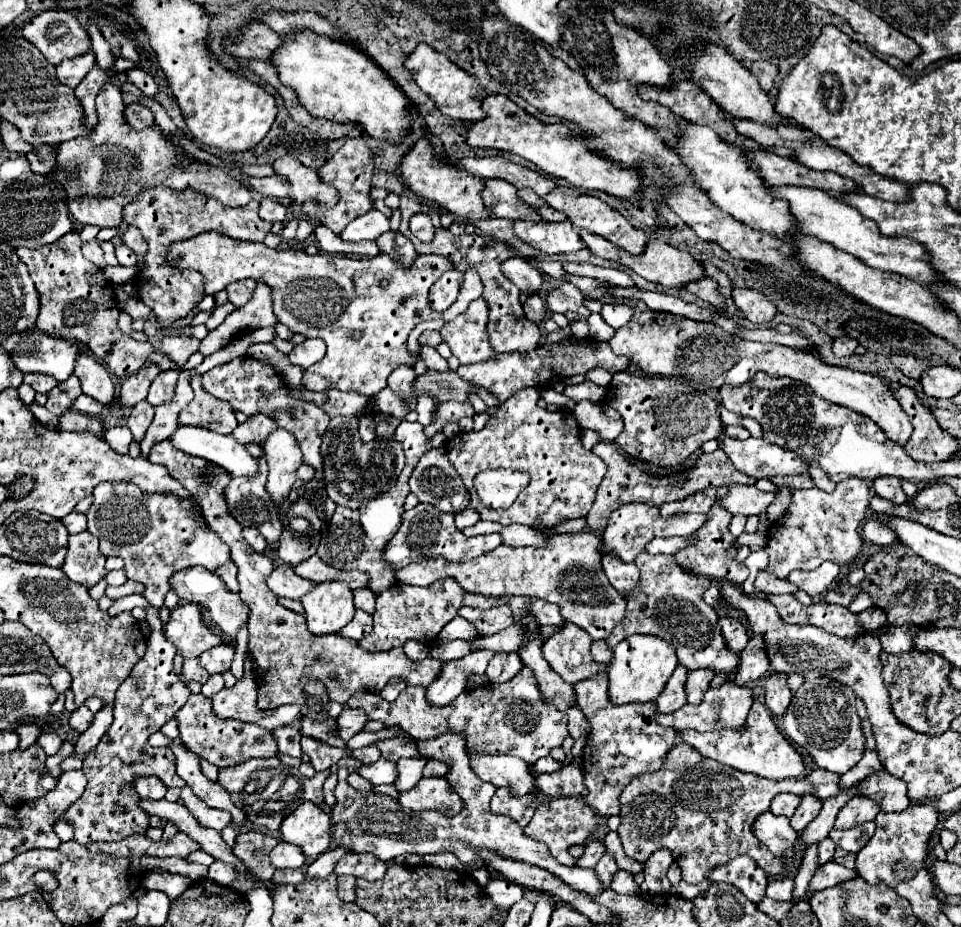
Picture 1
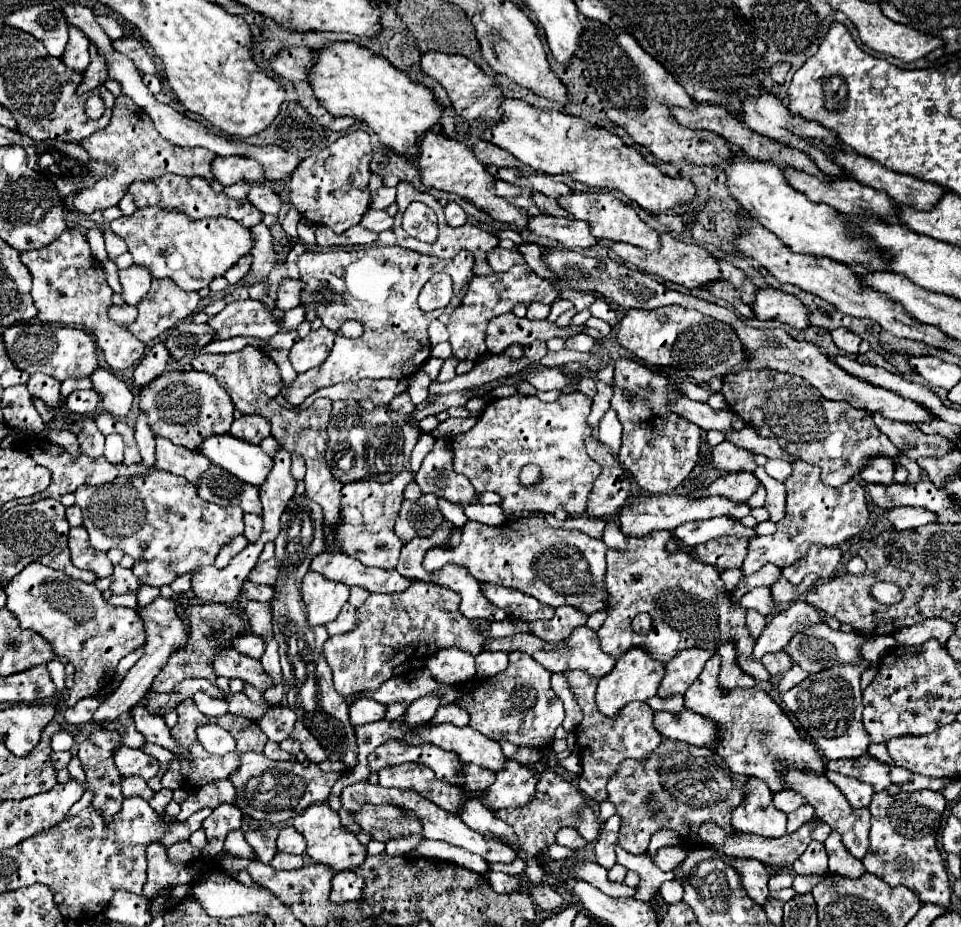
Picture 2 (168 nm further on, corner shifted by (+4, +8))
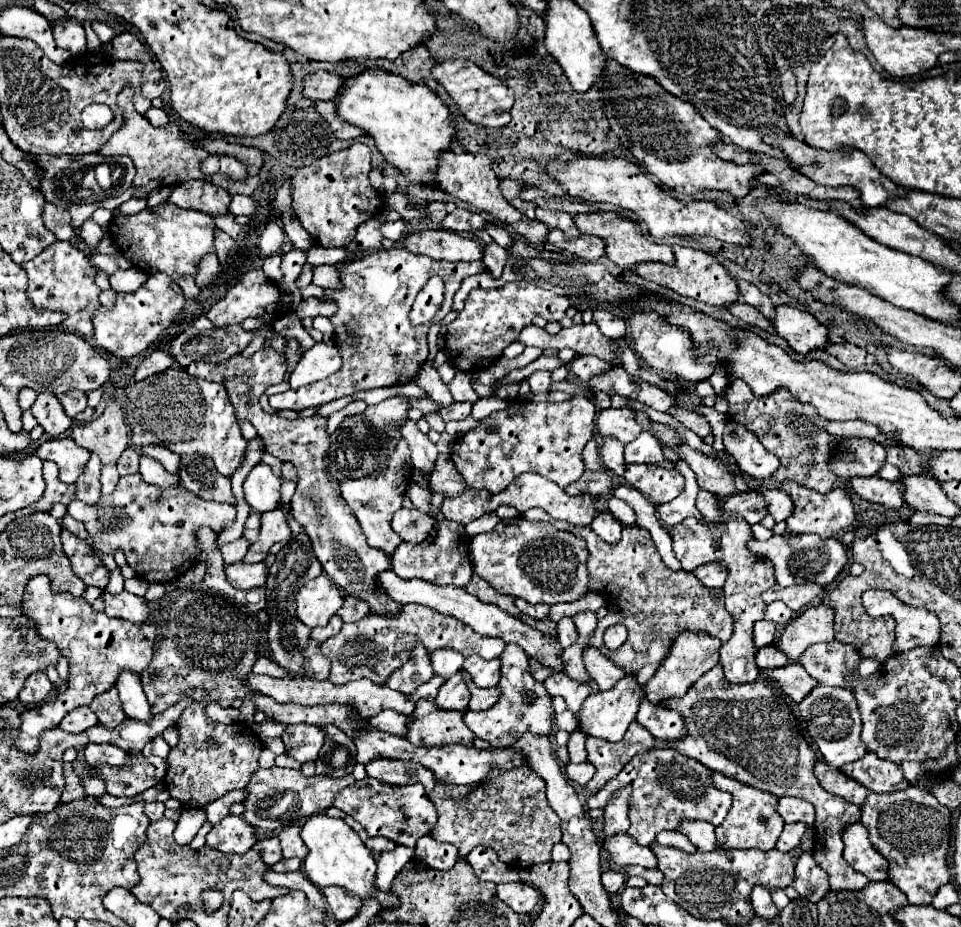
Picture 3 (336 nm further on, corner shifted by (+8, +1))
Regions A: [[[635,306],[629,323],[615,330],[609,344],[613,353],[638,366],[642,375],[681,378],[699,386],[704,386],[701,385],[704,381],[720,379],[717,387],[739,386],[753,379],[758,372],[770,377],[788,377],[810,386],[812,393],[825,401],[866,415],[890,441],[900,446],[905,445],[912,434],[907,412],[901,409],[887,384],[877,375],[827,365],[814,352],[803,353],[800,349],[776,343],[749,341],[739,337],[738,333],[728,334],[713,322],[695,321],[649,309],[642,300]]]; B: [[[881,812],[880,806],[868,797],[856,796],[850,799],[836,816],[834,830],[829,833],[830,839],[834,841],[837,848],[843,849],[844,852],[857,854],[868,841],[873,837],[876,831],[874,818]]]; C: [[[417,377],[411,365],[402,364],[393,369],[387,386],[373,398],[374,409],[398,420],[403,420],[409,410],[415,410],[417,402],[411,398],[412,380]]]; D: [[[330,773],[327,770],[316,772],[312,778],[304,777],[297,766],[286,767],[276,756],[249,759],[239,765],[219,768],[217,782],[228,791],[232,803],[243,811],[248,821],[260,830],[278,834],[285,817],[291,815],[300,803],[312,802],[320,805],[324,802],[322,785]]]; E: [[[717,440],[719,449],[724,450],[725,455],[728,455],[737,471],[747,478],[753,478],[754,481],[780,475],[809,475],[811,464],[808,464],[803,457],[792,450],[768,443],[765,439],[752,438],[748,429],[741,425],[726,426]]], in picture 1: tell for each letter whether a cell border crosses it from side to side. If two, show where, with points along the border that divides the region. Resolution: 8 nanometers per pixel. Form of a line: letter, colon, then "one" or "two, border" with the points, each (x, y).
A: one
B: two, border (873, 821), (862, 822), (848, 829), (834, 829)
C: two, border (386, 386), (399, 395), (409, 409)
D: one
E: two, border (723, 431), (731, 438), (744, 439), (750, 436)

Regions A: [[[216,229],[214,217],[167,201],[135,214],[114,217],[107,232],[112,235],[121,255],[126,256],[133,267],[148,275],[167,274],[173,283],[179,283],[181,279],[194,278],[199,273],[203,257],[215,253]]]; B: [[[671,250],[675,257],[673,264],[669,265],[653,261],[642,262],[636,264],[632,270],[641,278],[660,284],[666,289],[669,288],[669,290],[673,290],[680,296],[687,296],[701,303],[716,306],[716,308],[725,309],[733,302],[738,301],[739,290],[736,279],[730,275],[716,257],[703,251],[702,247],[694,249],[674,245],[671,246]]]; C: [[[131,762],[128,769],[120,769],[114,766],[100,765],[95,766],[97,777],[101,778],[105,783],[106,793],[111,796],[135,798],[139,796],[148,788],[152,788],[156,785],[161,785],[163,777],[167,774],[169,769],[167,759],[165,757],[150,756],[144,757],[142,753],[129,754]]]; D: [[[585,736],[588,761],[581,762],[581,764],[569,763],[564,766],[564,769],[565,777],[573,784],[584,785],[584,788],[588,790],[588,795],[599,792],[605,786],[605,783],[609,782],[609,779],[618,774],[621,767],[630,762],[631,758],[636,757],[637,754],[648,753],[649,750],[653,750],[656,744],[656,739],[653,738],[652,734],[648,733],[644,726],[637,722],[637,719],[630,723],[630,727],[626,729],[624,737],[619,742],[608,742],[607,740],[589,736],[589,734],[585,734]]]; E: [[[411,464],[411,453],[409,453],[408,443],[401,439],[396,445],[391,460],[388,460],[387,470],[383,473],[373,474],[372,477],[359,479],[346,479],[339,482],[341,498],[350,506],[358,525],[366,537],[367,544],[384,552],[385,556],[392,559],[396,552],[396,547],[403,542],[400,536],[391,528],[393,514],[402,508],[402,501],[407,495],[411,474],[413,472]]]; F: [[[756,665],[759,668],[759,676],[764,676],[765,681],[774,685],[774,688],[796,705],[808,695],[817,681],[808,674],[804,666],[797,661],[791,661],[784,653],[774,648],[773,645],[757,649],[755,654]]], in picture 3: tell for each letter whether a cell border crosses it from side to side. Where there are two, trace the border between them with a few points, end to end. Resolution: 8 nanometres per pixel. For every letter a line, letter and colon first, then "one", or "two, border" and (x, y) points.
A: one
B: one
C: one
D: two, border (589, 761), (594, 770), (593, 776), (584, 785)
E: one
F: two, border (791, 662), (781, 667), (759, 669)

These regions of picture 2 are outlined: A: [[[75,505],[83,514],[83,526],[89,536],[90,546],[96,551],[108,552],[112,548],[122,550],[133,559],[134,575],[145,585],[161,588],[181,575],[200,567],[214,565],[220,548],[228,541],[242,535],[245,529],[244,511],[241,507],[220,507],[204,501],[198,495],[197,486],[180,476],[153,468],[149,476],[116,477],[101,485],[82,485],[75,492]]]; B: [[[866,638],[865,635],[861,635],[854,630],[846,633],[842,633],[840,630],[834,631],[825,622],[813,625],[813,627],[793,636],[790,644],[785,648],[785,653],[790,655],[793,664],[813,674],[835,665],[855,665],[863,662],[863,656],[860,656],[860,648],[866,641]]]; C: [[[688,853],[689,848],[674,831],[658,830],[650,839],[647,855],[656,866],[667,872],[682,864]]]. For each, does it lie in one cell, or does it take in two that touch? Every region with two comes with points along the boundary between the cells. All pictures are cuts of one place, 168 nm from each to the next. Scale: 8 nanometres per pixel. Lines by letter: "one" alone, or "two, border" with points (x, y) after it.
A: one
B: one
C: two, border (681, 843), (662, 845), (652, 855), (652, 858)

